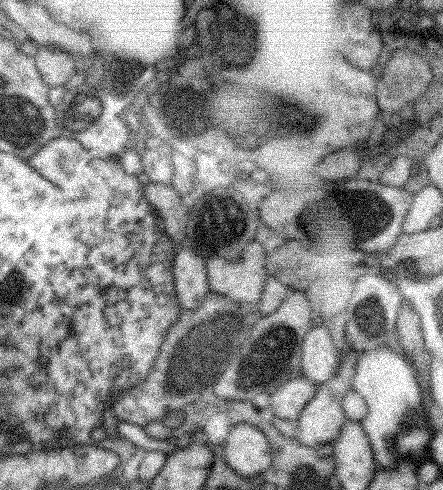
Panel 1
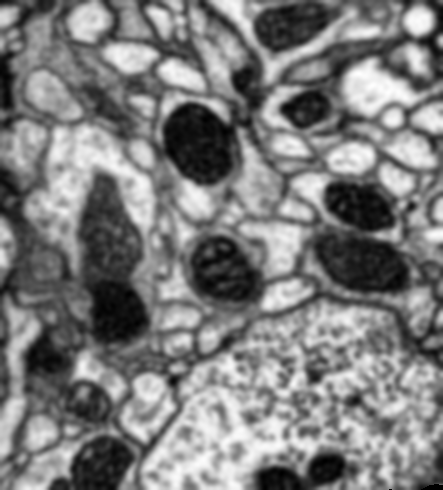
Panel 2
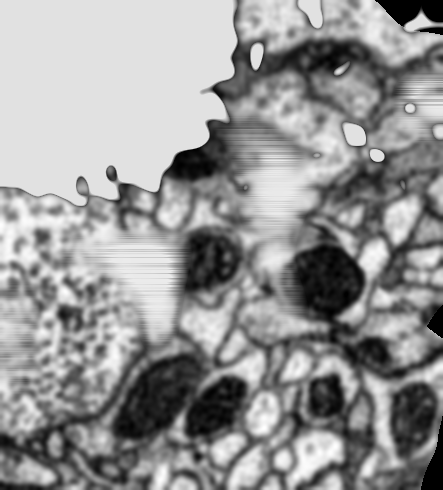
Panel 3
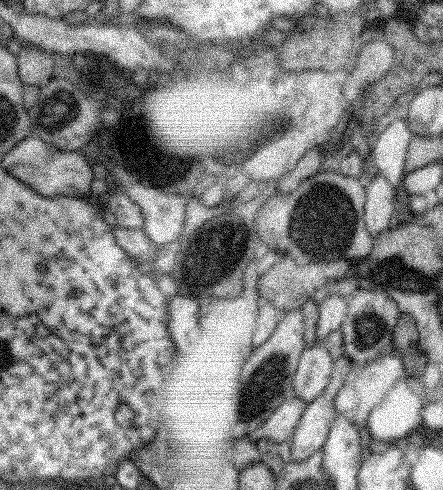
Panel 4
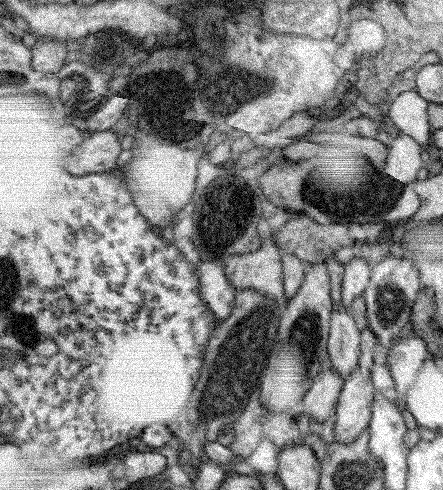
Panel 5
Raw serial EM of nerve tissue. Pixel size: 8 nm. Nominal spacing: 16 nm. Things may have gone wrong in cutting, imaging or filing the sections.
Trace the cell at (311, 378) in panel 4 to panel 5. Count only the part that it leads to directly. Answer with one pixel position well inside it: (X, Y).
(344, 348)

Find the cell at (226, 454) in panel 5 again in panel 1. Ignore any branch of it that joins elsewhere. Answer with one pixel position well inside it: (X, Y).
(156, 430)

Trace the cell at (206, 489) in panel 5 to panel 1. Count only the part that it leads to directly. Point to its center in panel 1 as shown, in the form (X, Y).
(147, 471)

